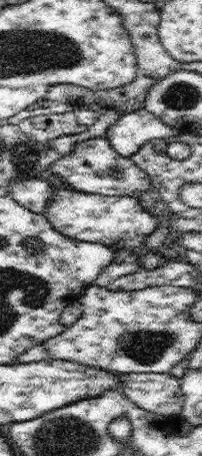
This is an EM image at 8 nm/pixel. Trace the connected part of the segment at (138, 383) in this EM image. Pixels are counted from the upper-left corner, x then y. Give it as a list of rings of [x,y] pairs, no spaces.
[[[127,373],[120,376],[121,389],[138,407],[162,416],[180,414],[184,395],[179,379],[168,373]]]

